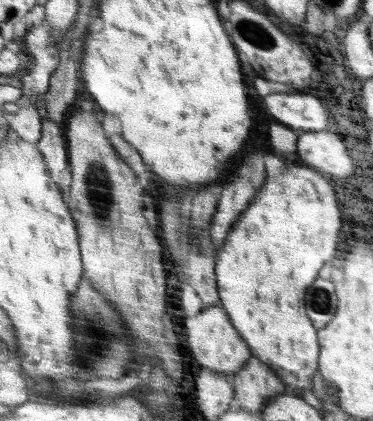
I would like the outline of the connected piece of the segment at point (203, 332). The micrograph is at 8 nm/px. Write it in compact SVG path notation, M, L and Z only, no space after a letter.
M223 304L206 308L199 316L186 320L189 347L202 367L223 375L235 375L241 373L253 359L251 345L241 337Z

